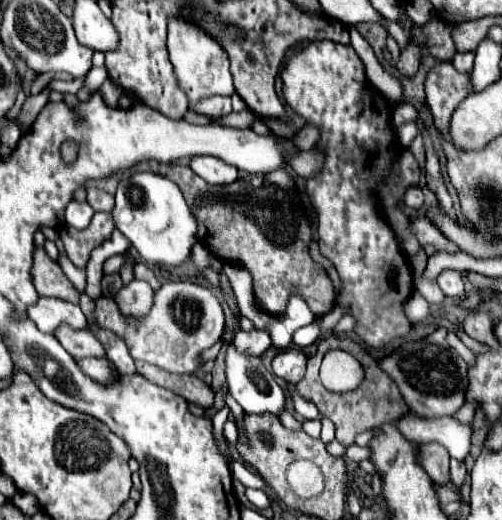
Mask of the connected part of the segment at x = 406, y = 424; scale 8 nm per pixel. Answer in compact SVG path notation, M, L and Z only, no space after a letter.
M408 411L398 419L396 427L402 437L412 443L442 443L448 449L450 457L458 461L464 461L470 451L472 429L468 425L460 425L452 417L422 419L420 415L414 415L414 411Z

